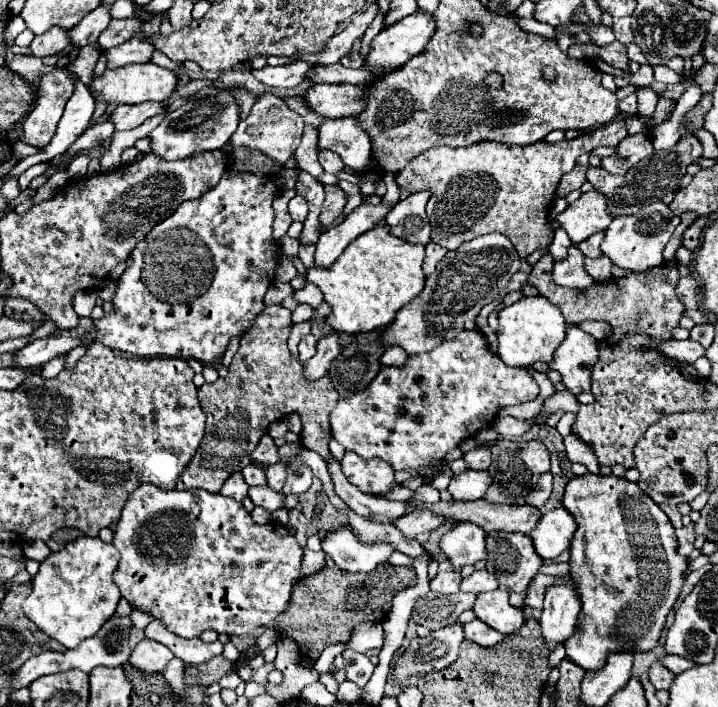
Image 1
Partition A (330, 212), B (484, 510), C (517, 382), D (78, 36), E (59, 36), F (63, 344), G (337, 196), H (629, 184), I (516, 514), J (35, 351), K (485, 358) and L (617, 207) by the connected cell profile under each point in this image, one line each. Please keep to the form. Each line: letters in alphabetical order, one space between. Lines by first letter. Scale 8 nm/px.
A G
B I
C K
D
E
F J
H L

